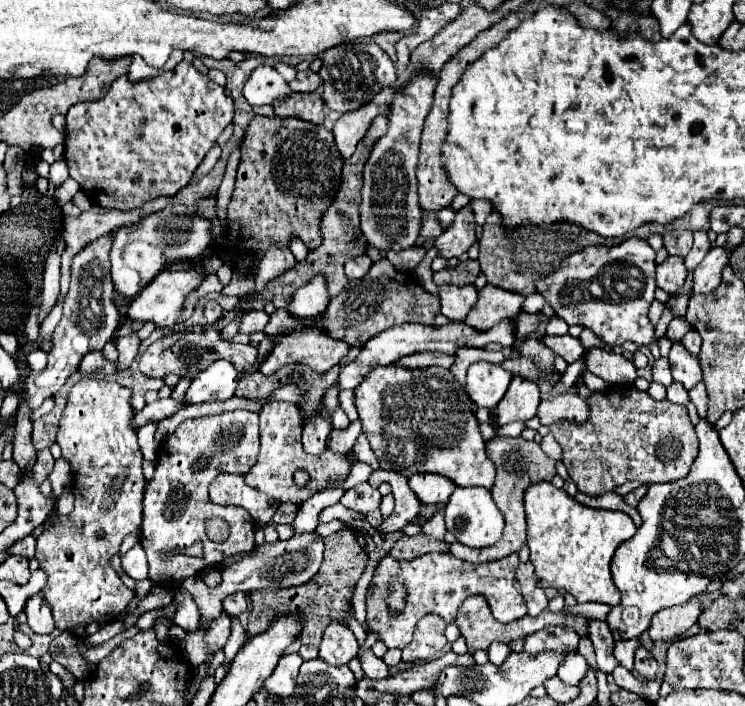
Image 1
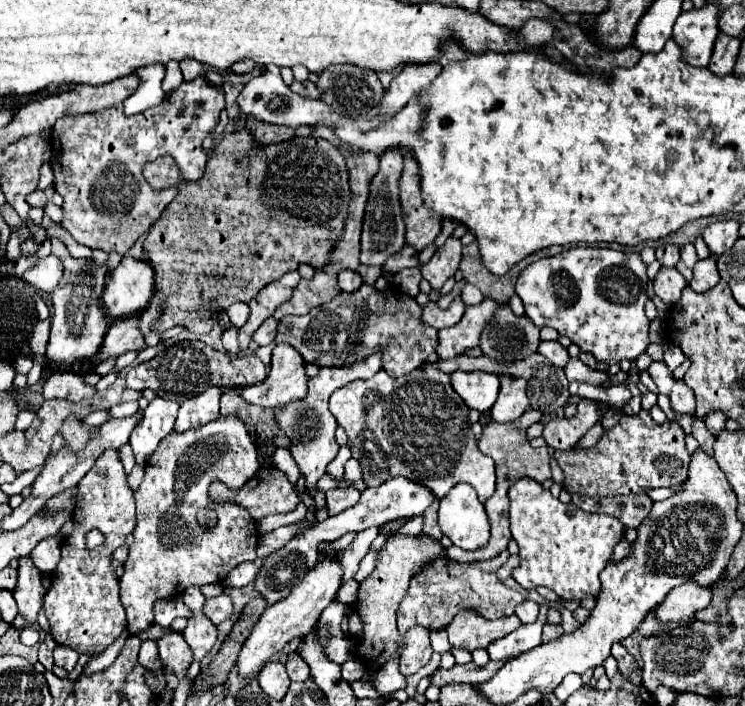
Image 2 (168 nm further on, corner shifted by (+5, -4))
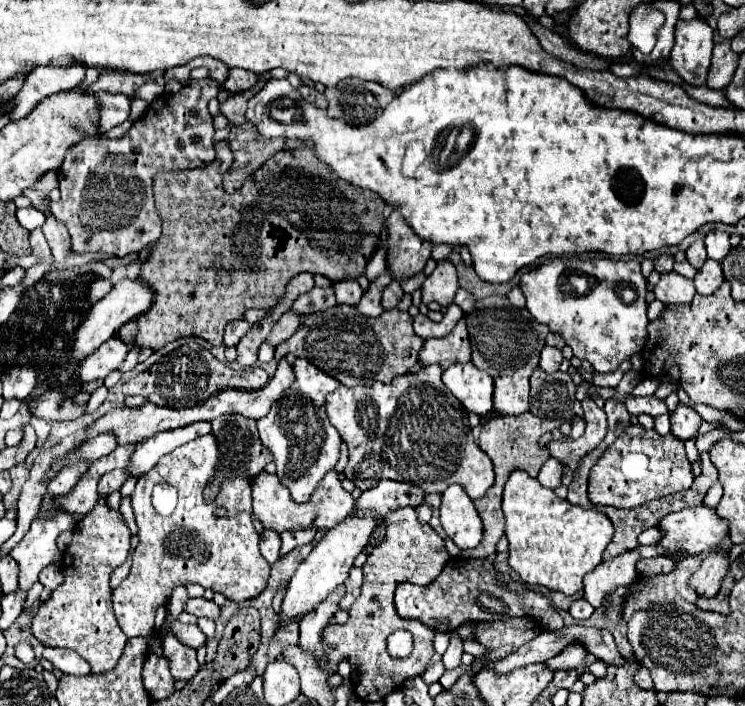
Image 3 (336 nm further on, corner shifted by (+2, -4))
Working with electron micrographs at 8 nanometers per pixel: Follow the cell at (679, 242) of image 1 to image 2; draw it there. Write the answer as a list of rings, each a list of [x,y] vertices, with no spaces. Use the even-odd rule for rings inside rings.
[[[664,245],[656,249],[656,259],[660,261],[662,267],[676,267],[680,261],[680,249],[676,245]]]

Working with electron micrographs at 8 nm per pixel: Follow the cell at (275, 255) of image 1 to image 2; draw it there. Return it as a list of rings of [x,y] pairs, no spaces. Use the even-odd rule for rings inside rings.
[[[290,271],[284,277],[280,277],[278,281],[266,285],[266,289],[262,289],[262,293],[258,293],[258,297],[254,297],[254,301],[250,301],[250,319],[246,321],[244,327],[238,329],[238,341],[240,341],[242,351],[248,349],[248,343],[252,341],[252,333],[268,317],[274,315],[278,305],[282,305],[284,301],[290,299],[290,295],[298,283],[300,283],[298,271]]]

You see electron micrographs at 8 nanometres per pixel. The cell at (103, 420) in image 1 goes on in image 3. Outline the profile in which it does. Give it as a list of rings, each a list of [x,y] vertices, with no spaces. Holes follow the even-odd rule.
[[[99,495],[97,505],[93,507],[93,513],[87,513],[77,525],[73,533],[71,545],[63,553],[63,583],[51,593],[51,597],[41,603],[37,615],[33,617],[33,635],[47,647],[67,647],[77,651],[89,665],[93,673],[105,673],[113,669],[123,653],[123,647],[127,643],[127,635],[121,631],[117,625],[117,617],[113,613],[113,603],[111,603],[111,587],[109,587],[109,577],[115,567],[119,567],[127,555],[129,555],[129,527],[123,519],[123,513],[119,509],[111,509],[107,505],[107,495]]]

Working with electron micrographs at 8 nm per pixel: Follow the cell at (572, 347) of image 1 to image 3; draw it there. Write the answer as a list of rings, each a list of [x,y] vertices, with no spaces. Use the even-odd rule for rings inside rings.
[[[549,345],[543,347],[543,351],[541,351],[541,361],[539,361],[539,367],[541,367],[543,371],[547,371],[547,373],[557,371],[559,365],[561,365],[561,361],[563,361],[563,355],[561,355],[559,349],[553,349],[553,347],[549,347]]]

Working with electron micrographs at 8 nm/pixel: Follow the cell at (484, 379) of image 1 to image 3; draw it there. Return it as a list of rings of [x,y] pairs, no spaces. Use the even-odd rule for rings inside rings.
[[[457,363],[443,371],[443,383],[467,411],[487,415],[493,409],[493,377],[473,363]]]

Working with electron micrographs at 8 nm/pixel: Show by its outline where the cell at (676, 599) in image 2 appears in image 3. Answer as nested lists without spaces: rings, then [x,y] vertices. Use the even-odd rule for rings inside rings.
[[[717,549],[717,553],[709,553],[699,571],[695,575],[691,575],[689,579],[689,587],[697,593],[697,597],[713,597],[719,587],[721,587],[721,579],[725,577],[729,569],[729,559],[727,559],[727,553],[723,549]]]

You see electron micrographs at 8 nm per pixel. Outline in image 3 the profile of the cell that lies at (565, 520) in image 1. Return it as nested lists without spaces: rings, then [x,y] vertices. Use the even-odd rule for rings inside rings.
[[[517,469],[511,473],[503,491],[503,513],[507,521],[505,535],[509,539],[509,559],[507,563],[515,573],[519,573],[521,581],[527,585],[541,585],[553,591],[561,591],[565,595],[575,595],[583,591],[583,577],[589,569],[595,569],[609,541],[613,539],[613,525],[609,517],[599,511],[587,511],[571,505],[567,499],[559,499],[551,489],[543,487],[537,479],[529,477],[529,473]]]

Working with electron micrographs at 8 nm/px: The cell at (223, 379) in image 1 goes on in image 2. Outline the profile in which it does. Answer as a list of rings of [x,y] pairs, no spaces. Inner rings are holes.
[[[210,387],[204,393],[200,393],[198,397],[192,397],[188,401],[184,401],[180,405],[174,431],[184,433],[188,429],[198,429],[206,423],[216,421],[220,417],[220,411],[218,411],[220,395],[222,395],[222,389]]]

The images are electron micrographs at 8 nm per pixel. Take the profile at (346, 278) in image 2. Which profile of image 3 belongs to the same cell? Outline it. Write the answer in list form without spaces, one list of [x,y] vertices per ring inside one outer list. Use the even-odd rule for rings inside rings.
[[[353,279],[353,281],[337,281],[335,283],[335,295],[337,295],[337,303],[357,305],[357,301],[363,295],[363,289],[357,283],[357,279]]]

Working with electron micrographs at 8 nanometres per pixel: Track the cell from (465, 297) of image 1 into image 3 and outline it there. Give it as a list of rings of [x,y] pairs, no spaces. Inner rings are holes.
[[[451,303],[449,307],[447,307],[447,313],[443,315],[443,319],[439,321],[439,323],[435,323],[435,321],[431,321],[427,315],[417,315],[415,317],[415,323],[413,323],[413,327],[415,327],[415,333],[419,335],[419,337],[423,337],[423,339],[431,339],[431,337],[445,337],[445,335],[449,335],[451,333],[451,329],[457,325],[457,321],[463,317],[463,311],[455,305],[455,303]]]

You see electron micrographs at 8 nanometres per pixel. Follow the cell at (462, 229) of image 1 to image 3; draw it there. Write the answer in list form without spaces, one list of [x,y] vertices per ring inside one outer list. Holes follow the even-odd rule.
[[[447,259],[437,261],[435,271],[425,279],[425,283],[421,287],[423,303],[427,305],[431,301],[437,301],[441,305],[451,305],[457,289],[459,289],[459,285],[457,285],[455,265]]]

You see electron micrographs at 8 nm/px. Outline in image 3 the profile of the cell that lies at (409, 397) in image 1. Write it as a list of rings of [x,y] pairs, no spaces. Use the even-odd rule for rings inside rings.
[[[429,365],[419,373],[395,377],[389,385],[381,381],[375,381],[371,387],[343,385],[327,395],[325,405],[329,421],[349,447],[349,463],[345,467],[345,477],[351,479],[359,489],[371,489],[381,479],[395,479],[415,483],[425,493],[443,493],[449,485],[461,483],[471,499],[481,499],[493,487],[493,463],[489,461],[487,453],[481,451],[481,447],[473,441],[469,411],[445,387],[441,375],[441,365]]]

